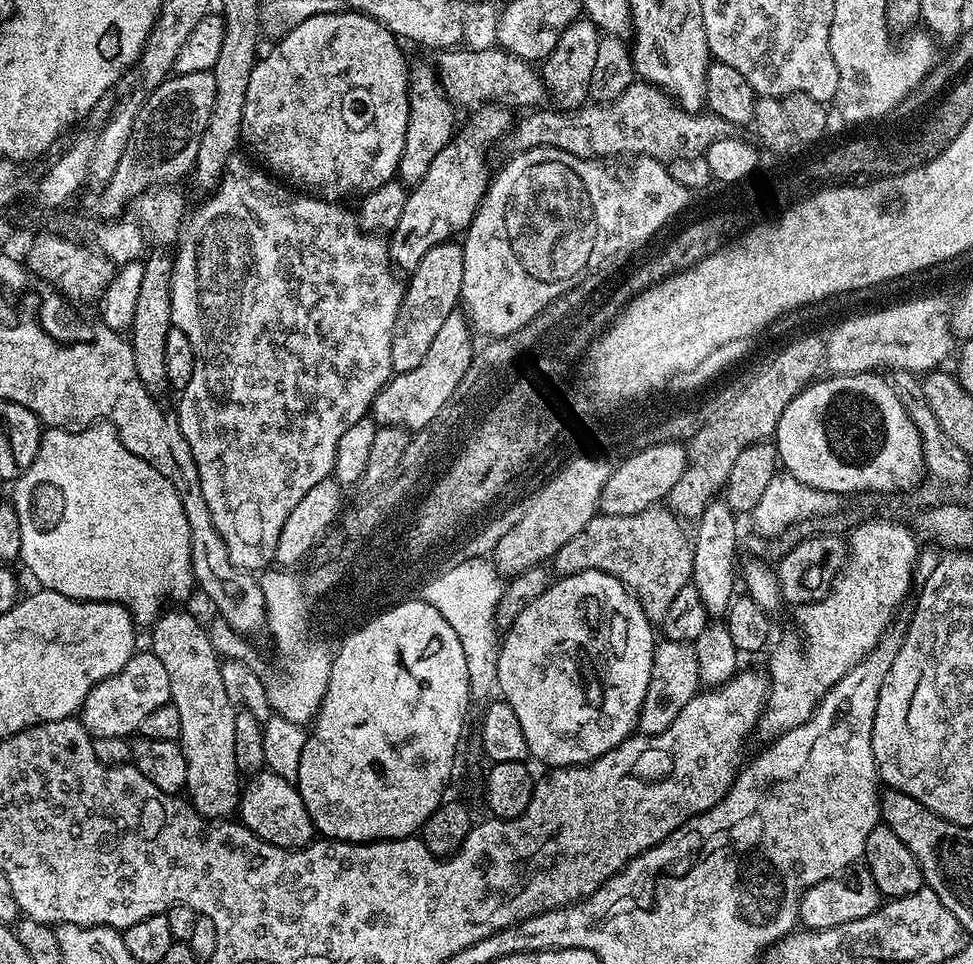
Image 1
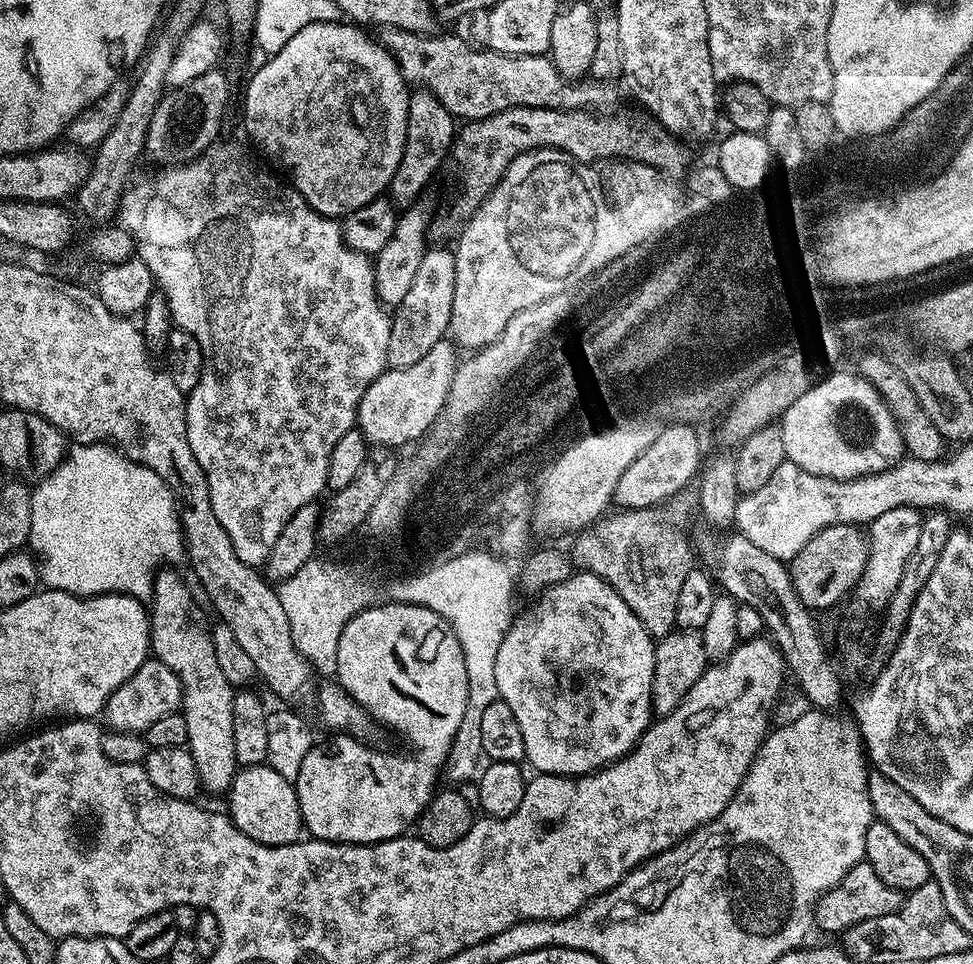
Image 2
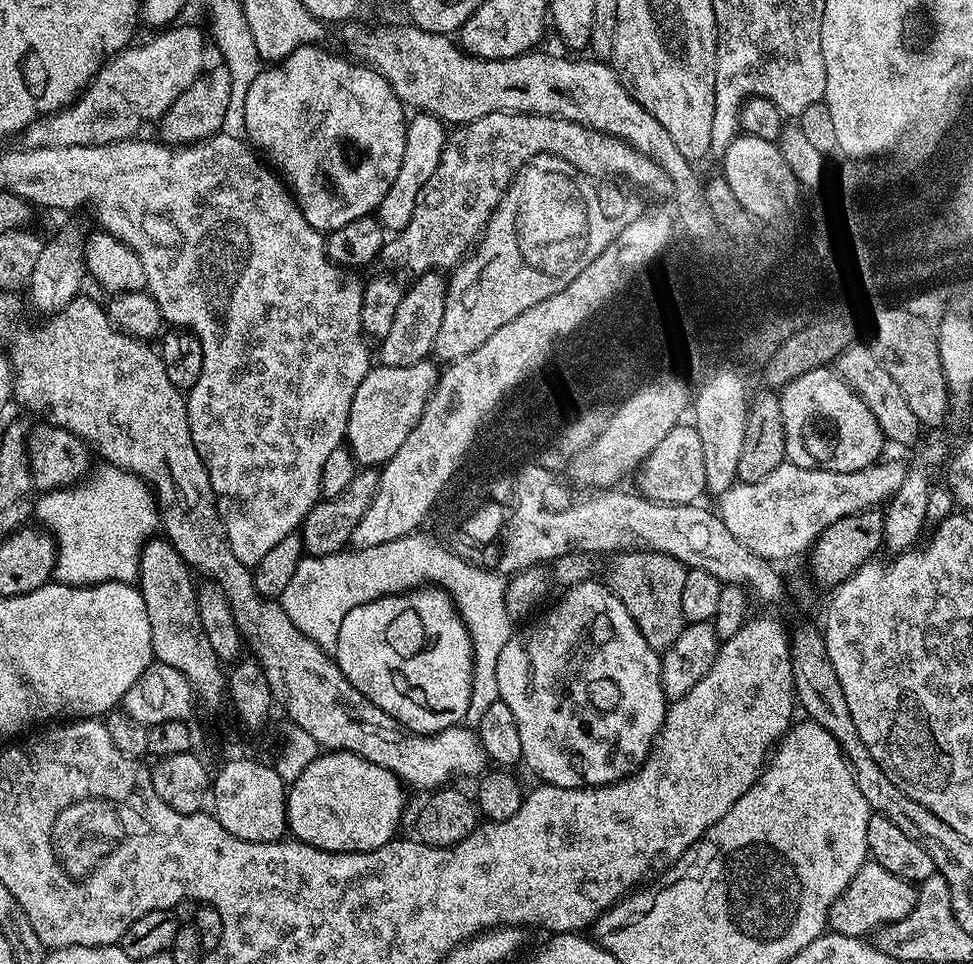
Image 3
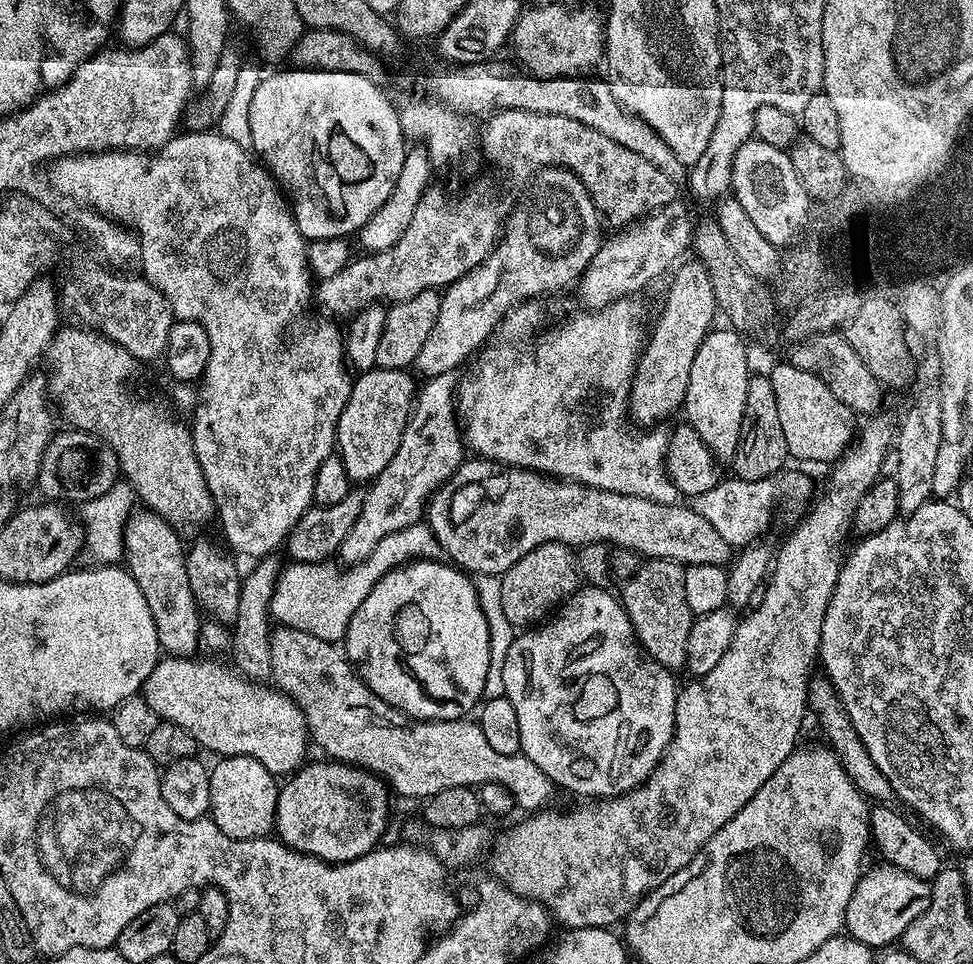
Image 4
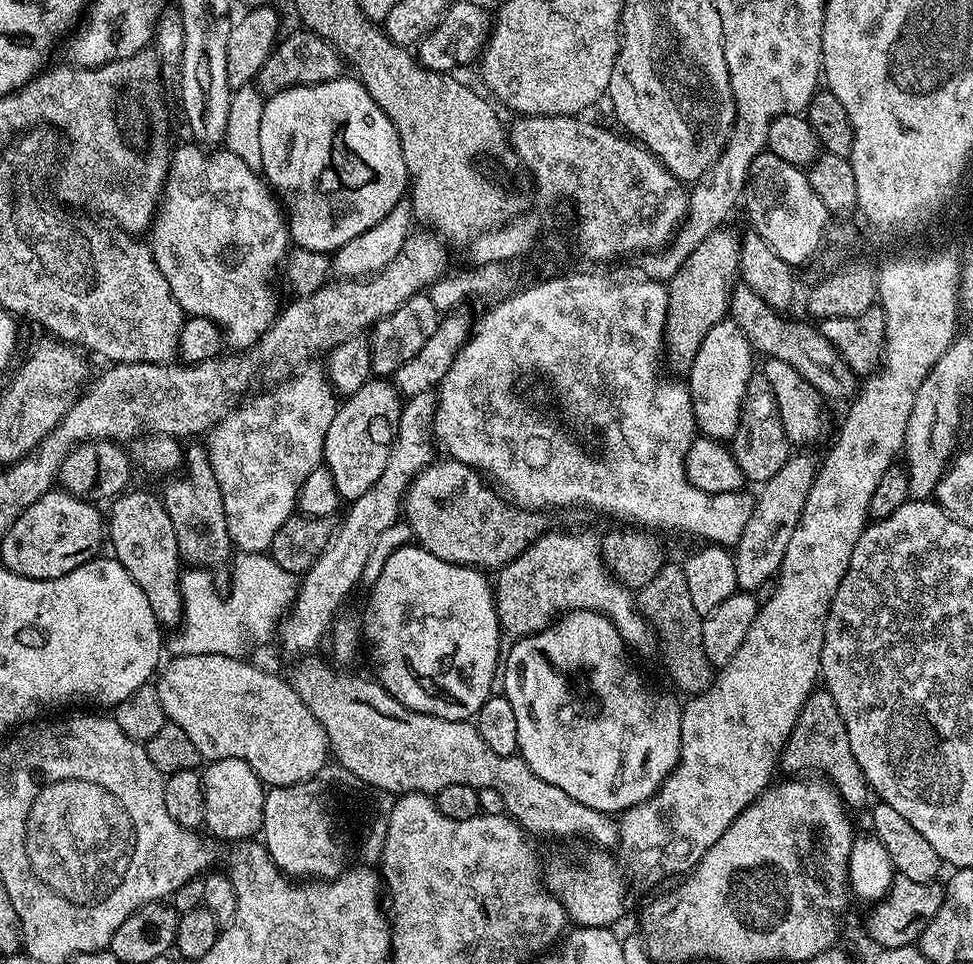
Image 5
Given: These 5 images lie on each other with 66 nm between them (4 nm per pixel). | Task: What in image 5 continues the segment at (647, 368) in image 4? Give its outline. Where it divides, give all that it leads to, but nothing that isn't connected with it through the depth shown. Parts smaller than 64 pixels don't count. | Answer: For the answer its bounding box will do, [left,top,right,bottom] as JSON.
[664,226,741,370]

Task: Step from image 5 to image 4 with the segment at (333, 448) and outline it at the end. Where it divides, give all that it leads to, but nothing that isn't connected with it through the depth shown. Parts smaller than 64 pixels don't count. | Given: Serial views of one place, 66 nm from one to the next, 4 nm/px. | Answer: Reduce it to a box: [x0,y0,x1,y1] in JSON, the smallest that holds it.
[335,367,418,482]

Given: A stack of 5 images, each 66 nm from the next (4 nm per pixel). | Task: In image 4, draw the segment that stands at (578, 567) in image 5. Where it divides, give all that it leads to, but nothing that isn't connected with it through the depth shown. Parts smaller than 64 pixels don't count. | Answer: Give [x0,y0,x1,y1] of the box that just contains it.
[499,544,582,630]

